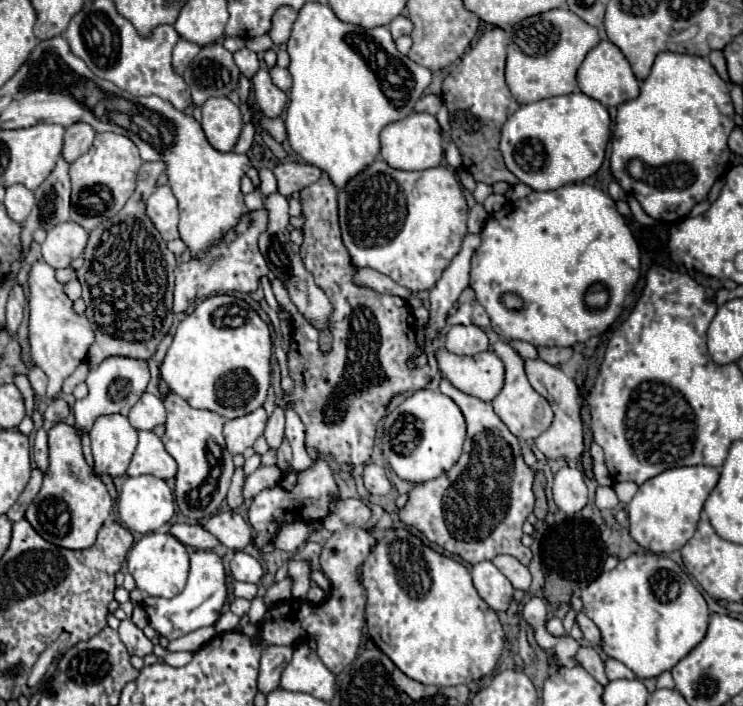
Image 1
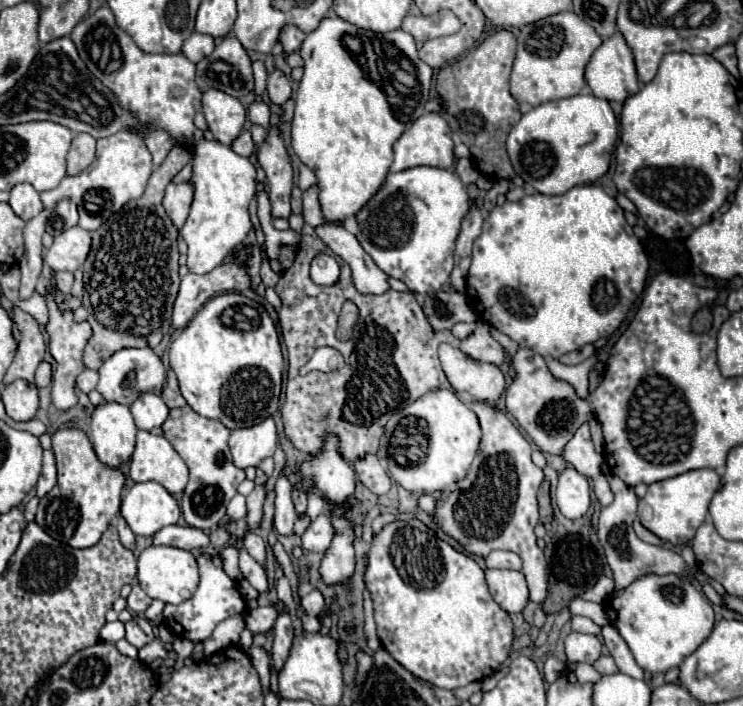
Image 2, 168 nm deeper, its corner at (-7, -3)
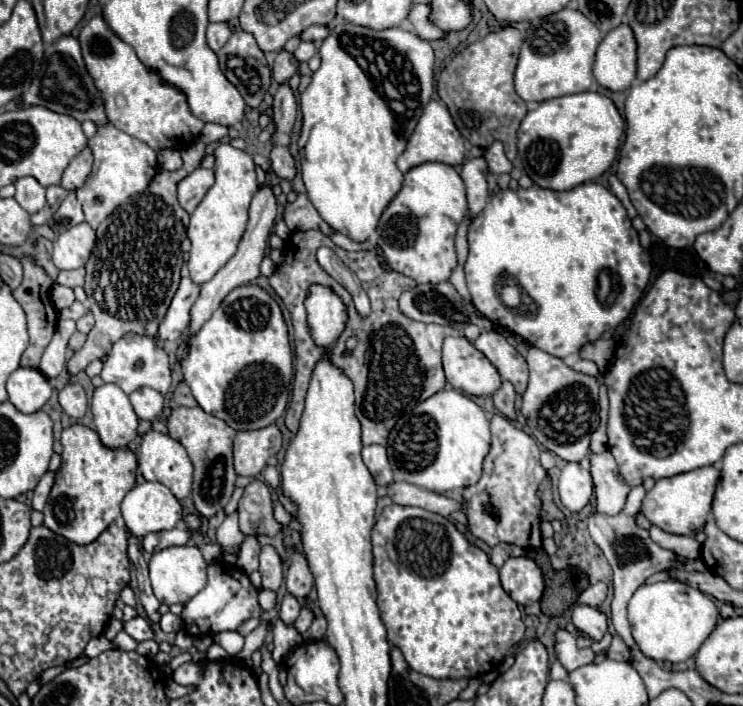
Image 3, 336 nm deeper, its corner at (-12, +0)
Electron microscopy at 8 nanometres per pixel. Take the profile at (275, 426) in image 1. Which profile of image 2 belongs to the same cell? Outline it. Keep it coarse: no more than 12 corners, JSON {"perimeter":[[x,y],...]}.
{"perimeter":[[285,471],[275,481],[273,525],[285,537],[293,535],[297,519]]}

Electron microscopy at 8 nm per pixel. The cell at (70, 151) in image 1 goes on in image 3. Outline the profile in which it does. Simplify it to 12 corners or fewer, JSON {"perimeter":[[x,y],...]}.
{"perimeter":[[88,148],[68,164],[60,186],[76,190],[92,168]]}

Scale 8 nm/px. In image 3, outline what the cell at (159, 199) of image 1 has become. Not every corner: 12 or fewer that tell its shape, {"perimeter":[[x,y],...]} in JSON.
{"perimeter":[[196,168],[178,184],[178,200],[194,212],[208,188],[214,170]]}

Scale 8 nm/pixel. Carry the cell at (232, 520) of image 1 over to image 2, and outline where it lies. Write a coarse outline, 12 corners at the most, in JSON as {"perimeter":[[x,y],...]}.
{"perimeter":[[253,531],[243,537],[243,549],[265,565],[265,543]]}

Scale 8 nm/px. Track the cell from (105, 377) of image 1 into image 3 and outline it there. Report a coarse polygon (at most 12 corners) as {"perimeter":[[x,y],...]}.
{"perimeter":[[140,334],[122,336],[102,380],[126,394],[170,390],[168,354]]}

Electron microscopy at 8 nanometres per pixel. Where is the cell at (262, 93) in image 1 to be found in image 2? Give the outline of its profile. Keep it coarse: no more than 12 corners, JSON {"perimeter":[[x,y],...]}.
{"perimeter":[[281,71],[267,79],[267,95],[275,105],[291,97],[291,83]]}

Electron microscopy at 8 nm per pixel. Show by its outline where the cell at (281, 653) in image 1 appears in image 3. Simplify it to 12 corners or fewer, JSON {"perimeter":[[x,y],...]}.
{"perimeter":[[292,594],[280,604],[280,618],[286,626],[294,624],[300,610]]}

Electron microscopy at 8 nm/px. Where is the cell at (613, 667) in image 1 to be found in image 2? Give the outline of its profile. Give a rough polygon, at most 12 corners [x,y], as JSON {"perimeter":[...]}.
{"perimeter":[[609,655],[595,663],[601,675],[613,675],[619,673]]}

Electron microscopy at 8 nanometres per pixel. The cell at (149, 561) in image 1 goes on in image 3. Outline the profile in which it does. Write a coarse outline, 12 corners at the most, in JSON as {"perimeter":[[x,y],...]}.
{"perimeter":[[170,546],[150,560],[154,596],[186,604],[206,584],[196,546]]}

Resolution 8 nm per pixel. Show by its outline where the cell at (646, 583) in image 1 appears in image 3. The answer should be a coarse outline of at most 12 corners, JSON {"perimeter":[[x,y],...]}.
{"perimeter":[[682,582],[642,584],[628,602],[638,648],[684,662],[718,608]]}

